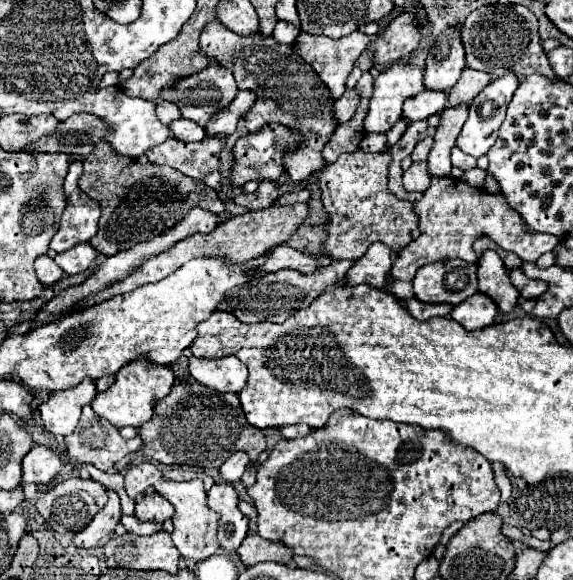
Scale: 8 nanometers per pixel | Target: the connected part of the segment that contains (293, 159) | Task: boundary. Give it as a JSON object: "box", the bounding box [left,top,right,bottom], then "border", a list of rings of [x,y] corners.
{"box":[200,21,338,183],"border":[[[212,21],[200,35],[200,49],[218,65],[230,69],[240,89],[252,89],[258,95],[250,113],[244,115],[246,127],[252,133],[258,131],[262,123],[280,123],[304,135],[302,145],[284,159],[284,167],[290,179],[302,183],[314,173],[322,171],[326,165],[322,159],[322,149],[338,127],[338,119],[334,117],[334,97],[318,73],[294,53],[292,45],[280,45],[274,37],[264,35],[242,37],[226,29],[222,23]]]}

